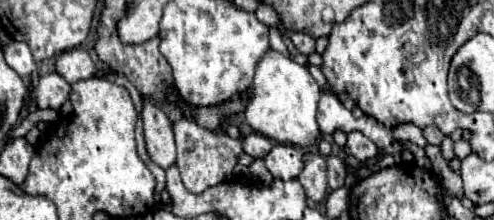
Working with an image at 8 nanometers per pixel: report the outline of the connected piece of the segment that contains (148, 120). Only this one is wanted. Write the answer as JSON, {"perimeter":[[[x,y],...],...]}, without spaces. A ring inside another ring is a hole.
{"perimeter":[[[152,102],[144,104],[142,110],[144,120],[144,138],[148,156],[154,164],[158,164],[162,170],[168,170],[176,162],[176,144],[172,134],[172,122],[168,116],[156,108]]]}

